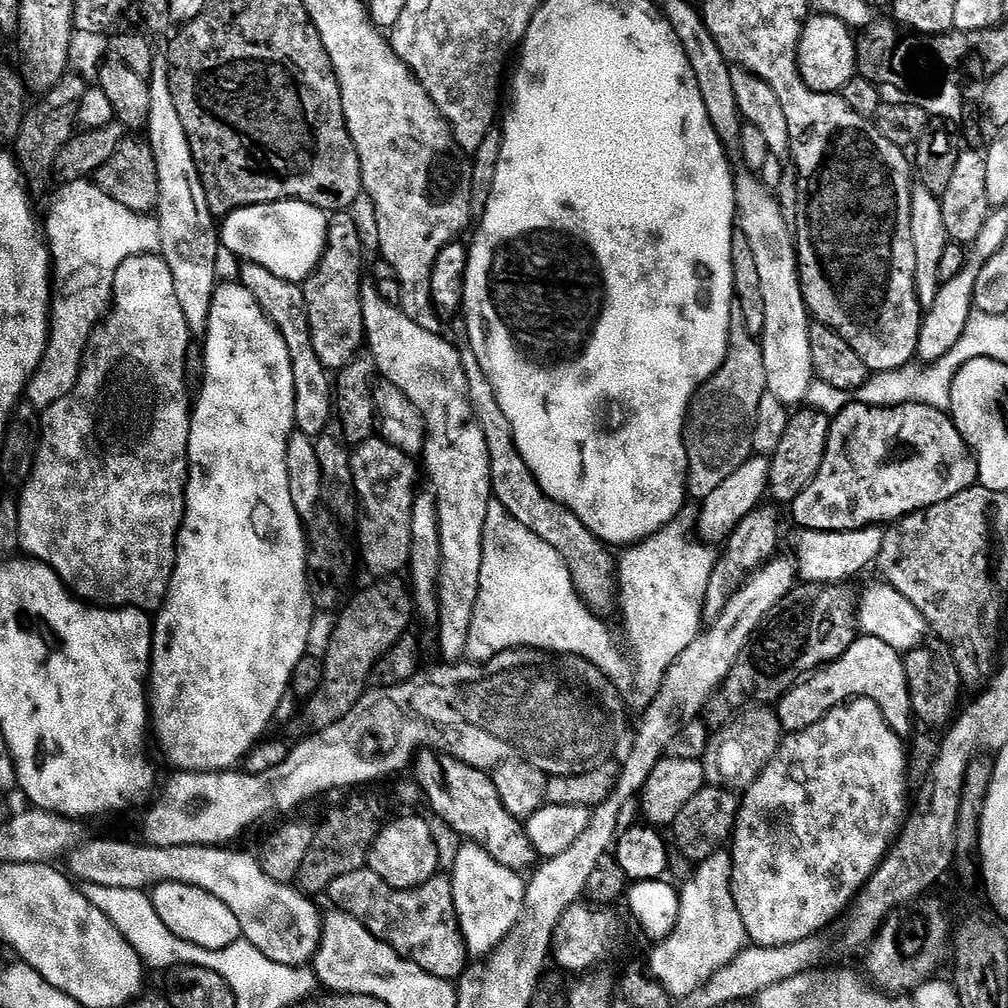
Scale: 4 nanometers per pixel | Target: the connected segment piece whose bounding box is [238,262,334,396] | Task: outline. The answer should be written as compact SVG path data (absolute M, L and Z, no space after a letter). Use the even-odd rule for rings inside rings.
M251 262L241 263L238 268L239 272L239 283L248 289L248 293L256 299L257 305L264 309L265 317L276 324L282 337L286 340L286 346L289 348L292 359L296 396L316 396L316 388L320 388L320 396L333 396L334 384L330 379L329 369L322 366L312 345L308 309L304 303L304 288L298 284L291 284L289 280L278 278L274 274L270 274L270 270Z

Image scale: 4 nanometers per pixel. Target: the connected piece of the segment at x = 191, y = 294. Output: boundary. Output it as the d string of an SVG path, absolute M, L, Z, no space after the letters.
M167 50L157 51L151 64L148 97L150 110L146 121L148 128L147 143L151 145L154 158L157 160L158 186L160 187L160 249L159 255L165 264L171 264L170 274L176 272L174 290L180 288L178 306L182 314L192 316L188 323L189 333L203 333L208 324L208 315L212 301L208 292L213 295L218 287L218 228L214 217L207 206L207 194L197 175L194 154L178 115L178 106L174 105L174 94L170 82L171 61Z

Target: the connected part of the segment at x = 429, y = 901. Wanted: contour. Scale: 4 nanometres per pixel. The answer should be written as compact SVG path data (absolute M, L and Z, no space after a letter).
M367 871L346 874L332 883L332 896L336 896L336 900L344 900L344 904L352 904L356 912L368 912L368 916L372 916L372 920L376 920L376 924L380 924L384 932L388 932L388 924L391 924L390 940L396 940L400 948L408 948L408 955L404 960L419 968L421 973L427 974L436 982L459 981L469 963L470 953L464 943L464 935L460 933L460 923L452 924L452 916L444 912L445 904L436 900L436 896L428 896L428 892L420 892L420 896L406 896L403 892L396 892L399 903L392 903L389 908L384 908L380 900L372 900L378 892L371 883L373 881Z

